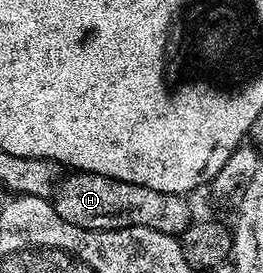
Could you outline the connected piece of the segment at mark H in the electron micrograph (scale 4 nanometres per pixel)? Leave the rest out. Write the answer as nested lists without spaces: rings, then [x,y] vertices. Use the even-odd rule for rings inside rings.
[[[72,171],[64,175],[55,187],[53,203],[57,214],[73,226],[93,230],[113,230],[129,226],[149,226],[165,234],[178,237],[191,224],[193,213],[178,192],[162,192],[133,182],[121,182],[92,172]]]

